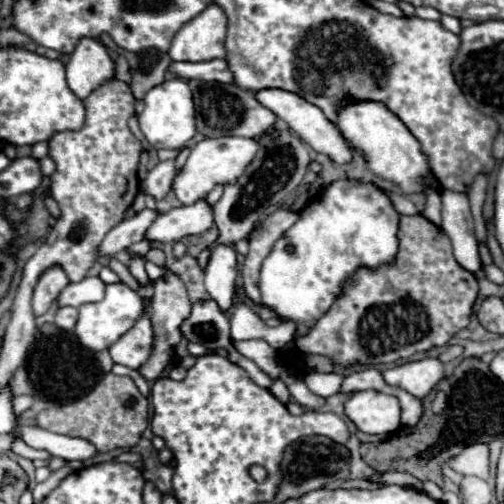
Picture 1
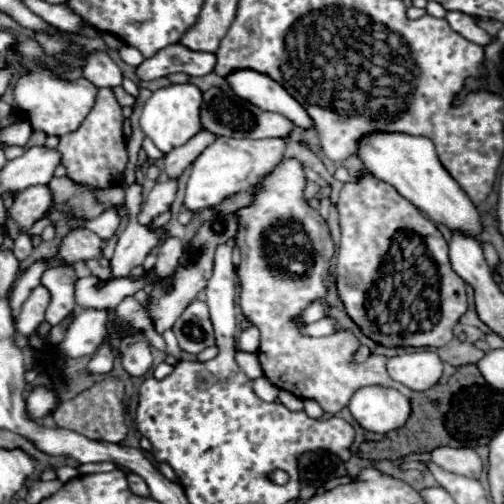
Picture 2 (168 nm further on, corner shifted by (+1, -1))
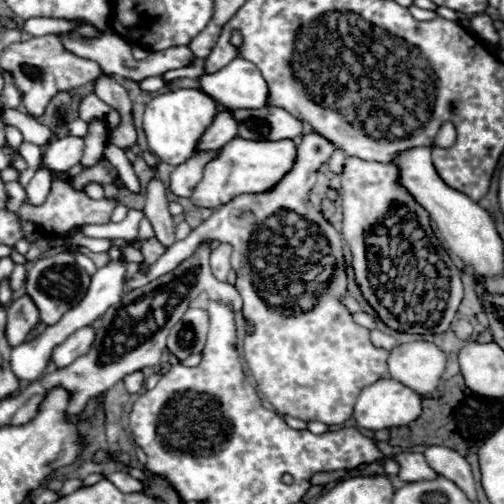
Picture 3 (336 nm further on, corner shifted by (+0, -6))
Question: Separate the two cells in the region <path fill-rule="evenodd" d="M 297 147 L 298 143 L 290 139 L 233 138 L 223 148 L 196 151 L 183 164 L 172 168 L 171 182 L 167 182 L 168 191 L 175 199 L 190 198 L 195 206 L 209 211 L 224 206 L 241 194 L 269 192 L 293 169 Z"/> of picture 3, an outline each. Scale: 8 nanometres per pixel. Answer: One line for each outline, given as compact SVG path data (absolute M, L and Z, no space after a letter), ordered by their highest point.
M233 138L220 148L220 156L205 166L203 177L190 200L195 206L211 211L241 194L269 192L293 169L297 147L298 143L290 139L271 141Z
M220 149L196 151L183 164L172 168L171 182L168 180L168 191L175 199L190 198L197 184L201 181L205 166L220 156Z

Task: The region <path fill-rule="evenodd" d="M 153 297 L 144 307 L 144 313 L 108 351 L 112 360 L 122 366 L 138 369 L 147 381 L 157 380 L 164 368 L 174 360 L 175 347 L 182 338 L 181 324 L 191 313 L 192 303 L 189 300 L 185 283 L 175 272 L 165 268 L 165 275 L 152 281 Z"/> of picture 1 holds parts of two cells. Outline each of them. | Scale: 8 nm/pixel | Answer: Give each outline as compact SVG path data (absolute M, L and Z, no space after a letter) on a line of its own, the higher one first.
M165 268L165 275L158 280L152 281L153 297L147 302L149 316L154 332L153 346L150 358L138 368L138 372L147 380L157 380L164 371L164 368L174 360L175 347L182 338L181 324L191 313L192 303L189 300L185 283L181 281L175 272Z
M146 304L144 313L108 351L112 360L122 366L138 369L150 358L154 339L149 306Z

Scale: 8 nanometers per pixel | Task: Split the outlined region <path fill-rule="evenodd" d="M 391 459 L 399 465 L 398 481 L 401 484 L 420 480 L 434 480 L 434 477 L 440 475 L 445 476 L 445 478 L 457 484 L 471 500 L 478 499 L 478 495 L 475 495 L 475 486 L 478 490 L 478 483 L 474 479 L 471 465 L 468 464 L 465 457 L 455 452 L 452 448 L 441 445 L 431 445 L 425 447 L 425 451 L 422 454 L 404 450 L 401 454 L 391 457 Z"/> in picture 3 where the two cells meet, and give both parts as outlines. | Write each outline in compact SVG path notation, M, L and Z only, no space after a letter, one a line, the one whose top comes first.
M441 445L425 447L423 456L437 475L445 476L453 481L471 500L478 499L478 495L475 495L475 486L478 490L478 483L474 479L471 465L468 464L465 457L452 448Z
M404 450L391 459L399 465L398 481L401 484L434 480L434 477L438 476L437 472L426 463L423 453Z

